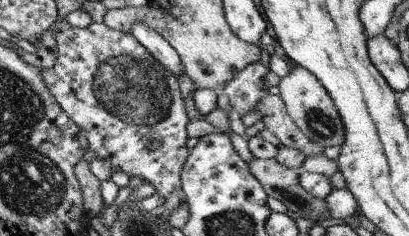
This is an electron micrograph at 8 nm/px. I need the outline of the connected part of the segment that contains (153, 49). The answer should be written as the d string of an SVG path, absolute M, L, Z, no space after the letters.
M136 21L132 23L130 34L143 46L150 55L154 55L162 67L166 67L176 78L184 73L184 67L180 63L178 53L170 46L170 43L159 35L149 23Z

